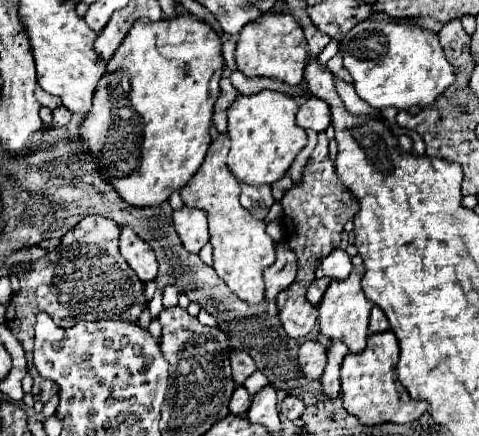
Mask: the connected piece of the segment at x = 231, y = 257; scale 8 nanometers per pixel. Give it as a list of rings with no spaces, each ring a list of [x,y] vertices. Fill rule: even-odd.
[[[219,134],[189,184],[181,190],[185,206],[203,208],[209,218],[209,234],[213,248],[213,268],[217,275],[241,300],[259,304],[263,300],[263,270],[275,262],[275,244],[265,232],[265,222],[255,220],[239,202],[239,182],[229,172],[225,160],[229,152],[229,136]]]

